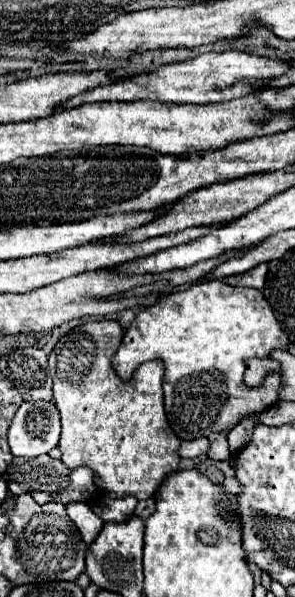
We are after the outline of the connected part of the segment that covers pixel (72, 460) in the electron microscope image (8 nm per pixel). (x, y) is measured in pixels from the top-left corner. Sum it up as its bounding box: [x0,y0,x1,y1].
[48,321,180,501]

